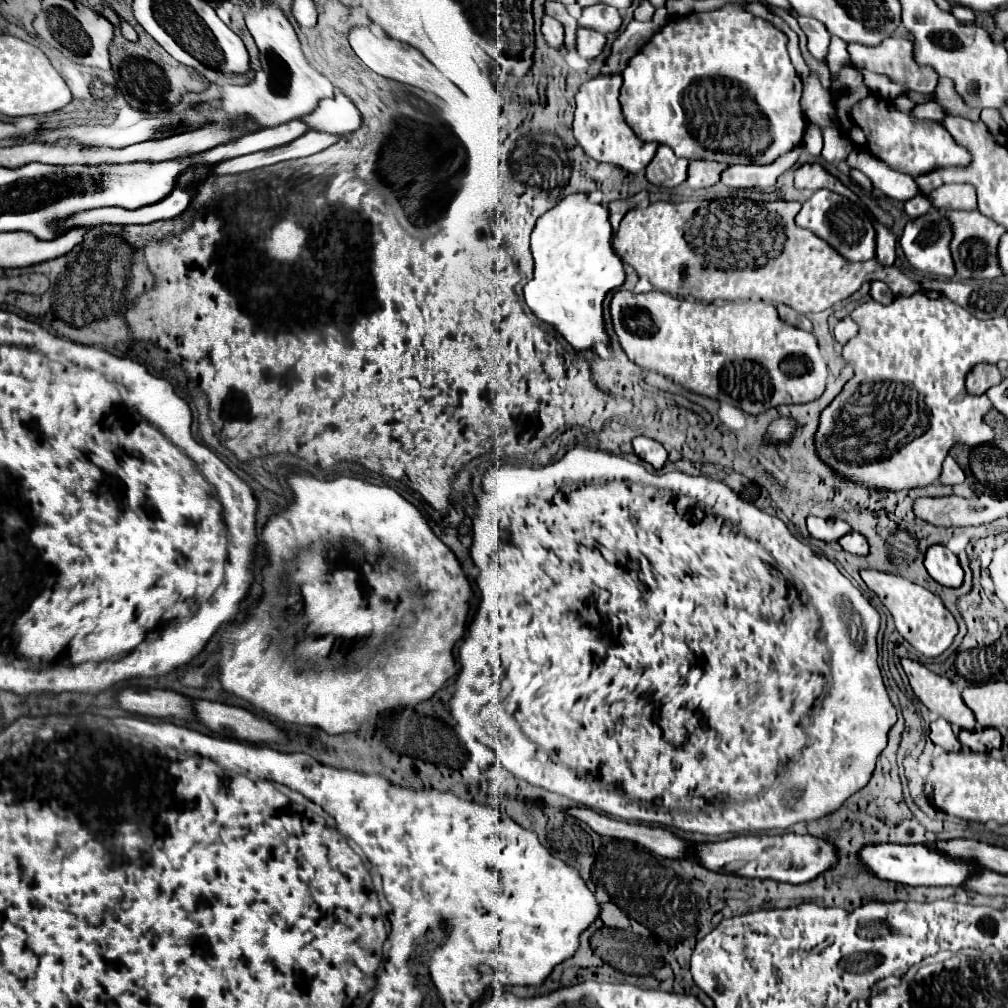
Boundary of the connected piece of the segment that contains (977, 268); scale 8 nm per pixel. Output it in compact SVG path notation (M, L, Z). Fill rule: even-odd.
M951 210L947 212L947 216L953 224L953 234L955 234L951 242L951 252L957 266L957 276L979 278L979 280L1003 278L1003 270L999 268L999 258L997 258L997 246L1005 228L993 222L991 218L983 216L979 210Z

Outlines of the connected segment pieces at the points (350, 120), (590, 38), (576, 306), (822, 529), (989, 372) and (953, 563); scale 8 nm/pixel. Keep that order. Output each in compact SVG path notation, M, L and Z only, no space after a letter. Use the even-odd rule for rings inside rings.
M341 90L331 100L323 100L315 112L303 118L313 130L331 132L331 134L347 134L355 132L361 126L361 112L353 104L353 100Z
M591 28L577 30L577 52L579 52L579 56L583 56L587 60L599 56L605 42L607 42L605 34L601 34L597 30L591 30Z
M571 194L559 200L559 204L539 216L531 234L535 272L525 284L527 306L539 320L555 326L575 350L609 344L603 330L601 304L605 294L611 288L619 288L625 280L621 258L613 250L611 236L607 208L591 204L587 194Z
M817 516L807 518L807 528L809 528L813 538L825 540L825 542L839 540L851 532L851 526L845 520L823 520Z
M977 364L969 374L967 374L967 390L971 394L985 394L991 386L999 384L1003 380L1001 372L993 364Z
M941 544L927 548L925 568L931 574L931 578L943 586L957 588L963 584L963 568L959 566L957 556Z

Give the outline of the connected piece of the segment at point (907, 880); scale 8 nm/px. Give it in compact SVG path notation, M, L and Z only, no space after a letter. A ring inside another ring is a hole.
M869 844L859 850L859 860L863 860L863 866L873 876L907 884L907 886L961 886L969 878L969 874L977 870L977 864L951 860L935 850L929 850L927 846L923 848L923 844L915 844L915 846Z

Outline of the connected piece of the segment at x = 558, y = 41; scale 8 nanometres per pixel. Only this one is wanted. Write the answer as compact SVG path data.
M543 16L541 30L543 30L543 36L549 46L553 46L553 48L563 46L563 24L559 20L555 20L553 16Z

